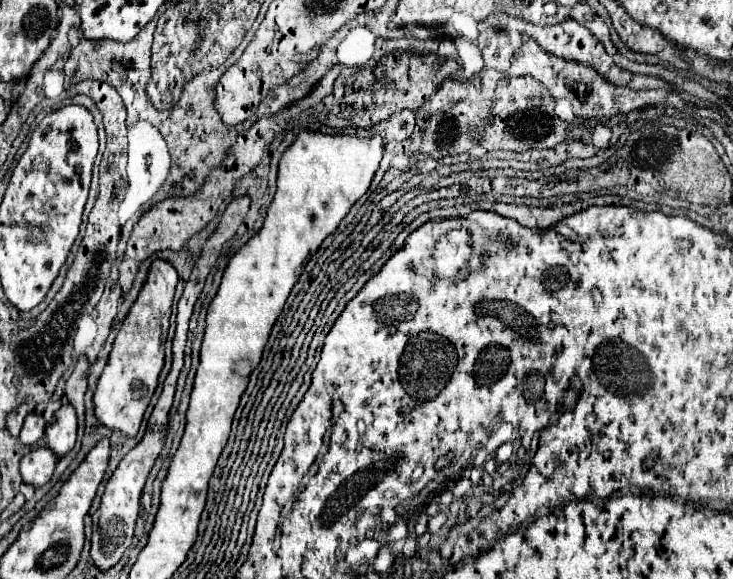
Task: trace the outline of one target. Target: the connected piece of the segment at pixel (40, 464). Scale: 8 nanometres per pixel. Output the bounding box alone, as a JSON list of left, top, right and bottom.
[20,447,56,487]

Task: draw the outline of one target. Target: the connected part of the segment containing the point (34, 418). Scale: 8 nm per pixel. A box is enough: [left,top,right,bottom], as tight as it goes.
[20,411,46,445]

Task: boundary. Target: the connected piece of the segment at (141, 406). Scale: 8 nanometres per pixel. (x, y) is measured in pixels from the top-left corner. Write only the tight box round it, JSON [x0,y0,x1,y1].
[94,261,178,437]

